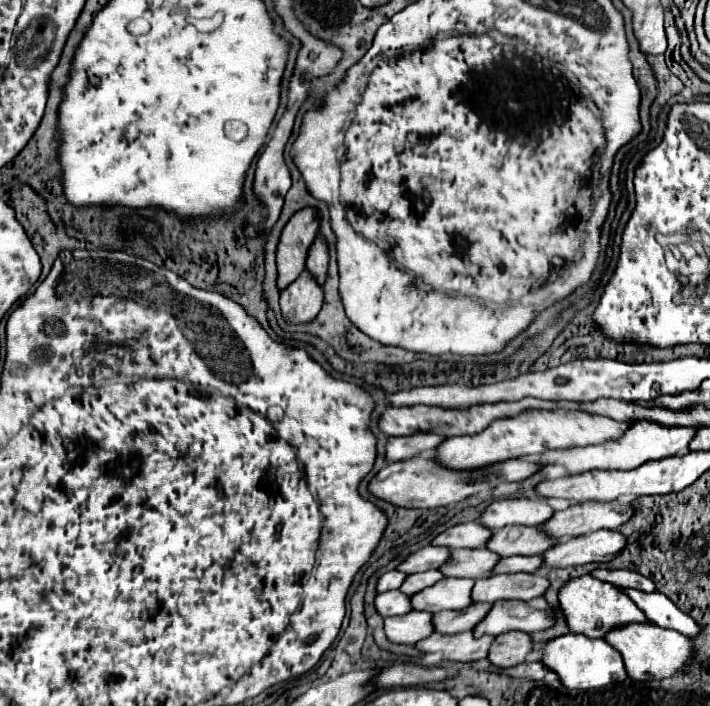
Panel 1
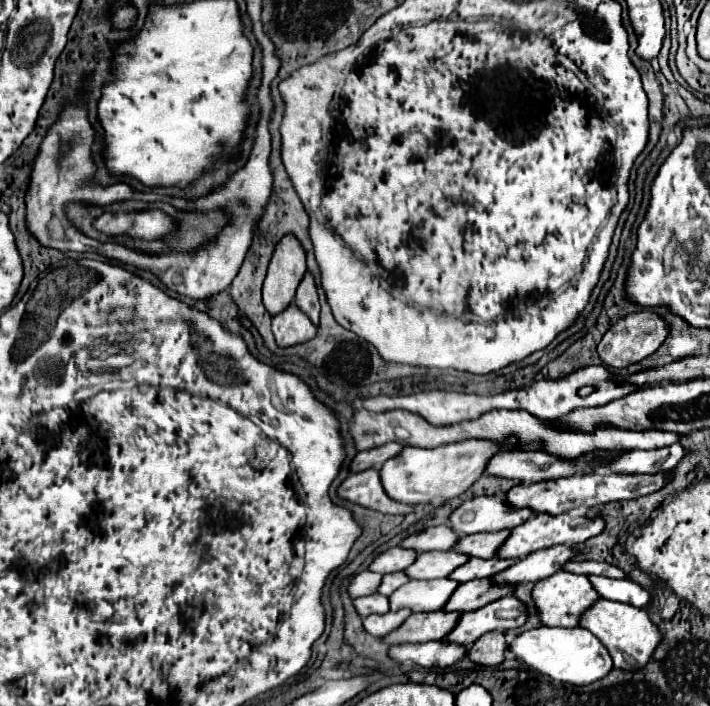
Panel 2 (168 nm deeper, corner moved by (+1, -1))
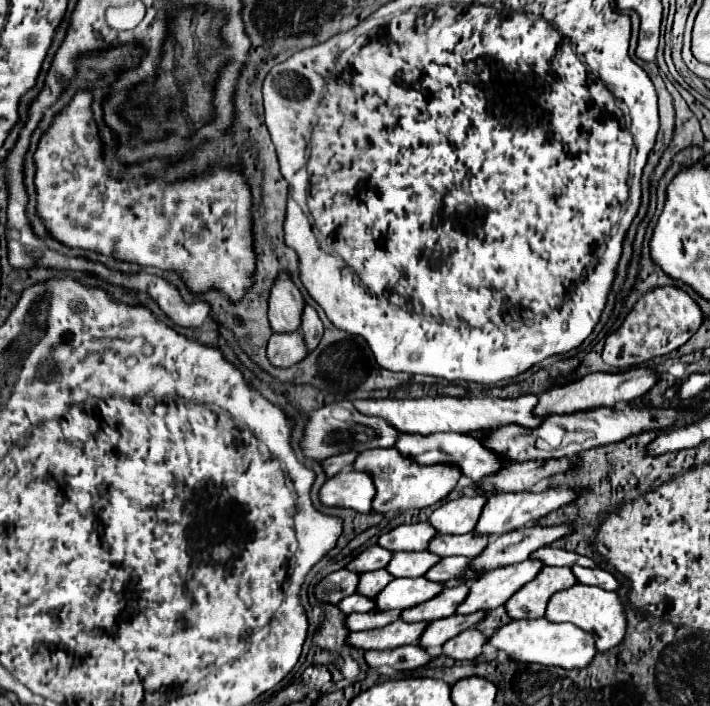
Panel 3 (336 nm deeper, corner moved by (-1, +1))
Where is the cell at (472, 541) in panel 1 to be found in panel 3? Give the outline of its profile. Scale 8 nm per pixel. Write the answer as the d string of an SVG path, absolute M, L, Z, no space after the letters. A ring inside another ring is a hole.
M428 522L420 524L406 524L406 526L396 526L390 532L382 534L378 538L378 546L398 552L398 550L424 550L424 548L404 548L404 546L428 546L428 542L436 536L434 528Z

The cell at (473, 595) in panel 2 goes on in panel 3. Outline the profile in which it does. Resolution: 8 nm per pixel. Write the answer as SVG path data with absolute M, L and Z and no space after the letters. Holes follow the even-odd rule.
M456 584L448 586L442 590L442 594L430 598L426 604L418 604L414 608L402 610L402 618L406 622L432 622L440 618L448 618L456 612L456 606L468 596L468 586L466 584Z

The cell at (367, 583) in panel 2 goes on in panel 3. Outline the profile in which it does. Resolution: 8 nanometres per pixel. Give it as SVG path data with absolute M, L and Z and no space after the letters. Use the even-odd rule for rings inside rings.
M338 570L328 576L324 576L314 586L314 596L326 604L338 604L342 598L356 592L358 586L358 574L350 570Z

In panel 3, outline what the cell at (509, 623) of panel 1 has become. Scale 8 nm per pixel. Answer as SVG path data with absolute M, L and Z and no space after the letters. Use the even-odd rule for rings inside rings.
M474 612L468 616L448 616L442 620L434 620L430 622L430 628L426 628L426 632L422 632L422 640L418 640L418 646L424 646L426 650L434 652L438 650L446 640L454 638L456 634L472 628L478 620L484 618L486 612Z

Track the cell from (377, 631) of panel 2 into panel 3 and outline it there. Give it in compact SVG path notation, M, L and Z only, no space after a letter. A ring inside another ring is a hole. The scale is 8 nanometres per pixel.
M374 610L374 612L366 612L366 614L348 614L344 620L344 626L348 630L374 630L374 628L382 628L388 626L390 622L400 618L400 610Z

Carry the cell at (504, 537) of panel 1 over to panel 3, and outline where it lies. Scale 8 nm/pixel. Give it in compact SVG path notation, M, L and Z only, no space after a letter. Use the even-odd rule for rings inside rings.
M438 534L434 540L430 540L428 552L434 552L436 556L466 556L476 558L488 544L488 536L474 536L474 534Z

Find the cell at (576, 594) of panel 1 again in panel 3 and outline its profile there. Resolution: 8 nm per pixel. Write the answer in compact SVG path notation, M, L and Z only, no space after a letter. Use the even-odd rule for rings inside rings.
M544 566L534 580L524 584L508 598L504 608L510 618L542 618L550 596L558 590L574 586L576 582L578 580L570 568Z

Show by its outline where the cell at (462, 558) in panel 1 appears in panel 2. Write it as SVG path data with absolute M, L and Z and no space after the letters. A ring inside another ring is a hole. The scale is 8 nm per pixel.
M456 550L448 552L420 552L416 562L406 568L406 574L410 578L448 578L458 566L468 562L466 554L460 554Z

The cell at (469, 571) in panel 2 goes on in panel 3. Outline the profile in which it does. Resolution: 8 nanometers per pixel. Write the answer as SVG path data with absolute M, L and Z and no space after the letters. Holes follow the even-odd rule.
M464 556L458 558L442 558L438 564L434 564L434 568L430 568L430 572L426 572L428 580L434 582L452 582L452 580L476 580L480 578L482 572L470 570L470 560Z

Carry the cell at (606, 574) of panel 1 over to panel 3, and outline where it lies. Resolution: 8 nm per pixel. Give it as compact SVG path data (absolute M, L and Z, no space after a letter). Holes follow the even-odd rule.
M552 546L538 548L538 552L530 554L530 558L542 560L542 564L548 564L548 566L574 566L574 564L580 564L580 566L586 566L586 568L596 566L596 562L592 558L586 558L586 556L568 552L568 550L558 550L558 548L552 548Z

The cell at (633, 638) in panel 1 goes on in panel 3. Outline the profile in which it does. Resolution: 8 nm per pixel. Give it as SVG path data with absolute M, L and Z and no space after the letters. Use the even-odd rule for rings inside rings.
M574 584L574 588L566 588L562 592L556 592L550 598L550 604L546 606L546 620L550 622L570 622L584 632L590 632L594 636L598 652L606 652L614 646L618 646L626 634L626 618L624 608L616 592L602 590L598 586L586 586L586 584Z

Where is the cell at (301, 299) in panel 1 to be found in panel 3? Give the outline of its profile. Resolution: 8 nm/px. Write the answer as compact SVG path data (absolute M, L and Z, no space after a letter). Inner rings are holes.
M300 332L290 334L272 334L268 340L266 356L274 368L290 368L304 360L306 344Z

